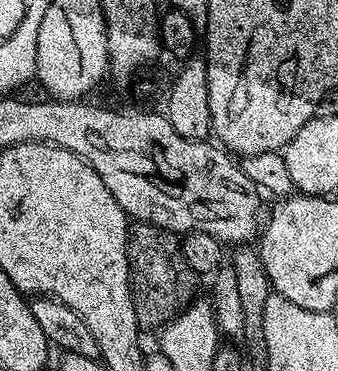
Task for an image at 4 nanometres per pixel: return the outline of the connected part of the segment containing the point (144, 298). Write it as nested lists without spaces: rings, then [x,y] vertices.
[[[133,221],[127,227],[126,253],[130,264],[131,296],[139,327],[144,330],[161,329],[195,299],[198,275],[188,266],[179,237],[154,224]]]

